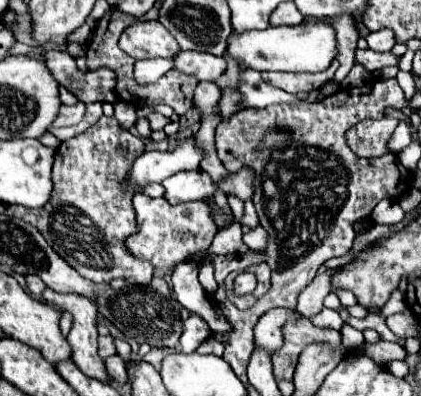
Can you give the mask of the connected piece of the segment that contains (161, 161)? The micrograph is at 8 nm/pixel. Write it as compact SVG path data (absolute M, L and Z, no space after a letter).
M193 137L185 139L173 151L145 151L135 159L123 187L129 191L141 191L147 183L161 183L179 171L199 169L203 157L205 151L195 143Z

